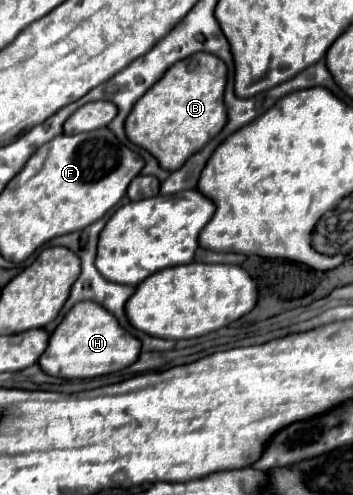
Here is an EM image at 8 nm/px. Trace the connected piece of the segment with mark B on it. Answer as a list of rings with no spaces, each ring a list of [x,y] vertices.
[[[199,53],[199,55],[191,55],[179,63],[175,63],[175,67],[171,67],[163,79],[159,79],[133,107],[131,115],[127,117],[125,123],[125,131],[127,137],[147,149],[151,155],[157,157],[159,165],[167,171],[177,171],[183,167],[183,163],[195,155],[197,151],[201,151],[215,135],[221,133],[221,129],[227,125],[227,107],[223,103],[223,91],[227,85],[227,65],[215,57],[215,55],[207,55],[207,53]]]

